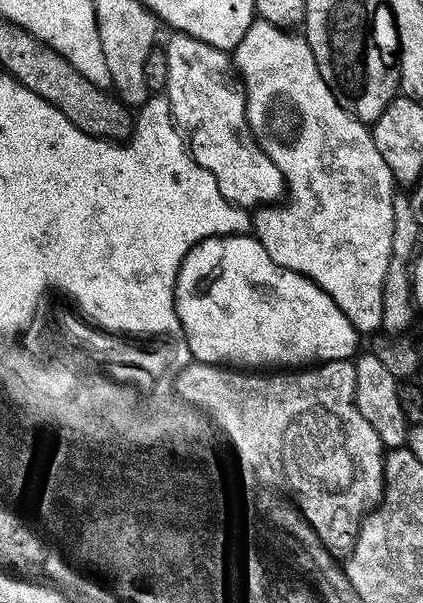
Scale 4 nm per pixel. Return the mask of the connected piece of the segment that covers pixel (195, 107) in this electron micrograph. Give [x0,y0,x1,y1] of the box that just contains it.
[164,32,287,208]

